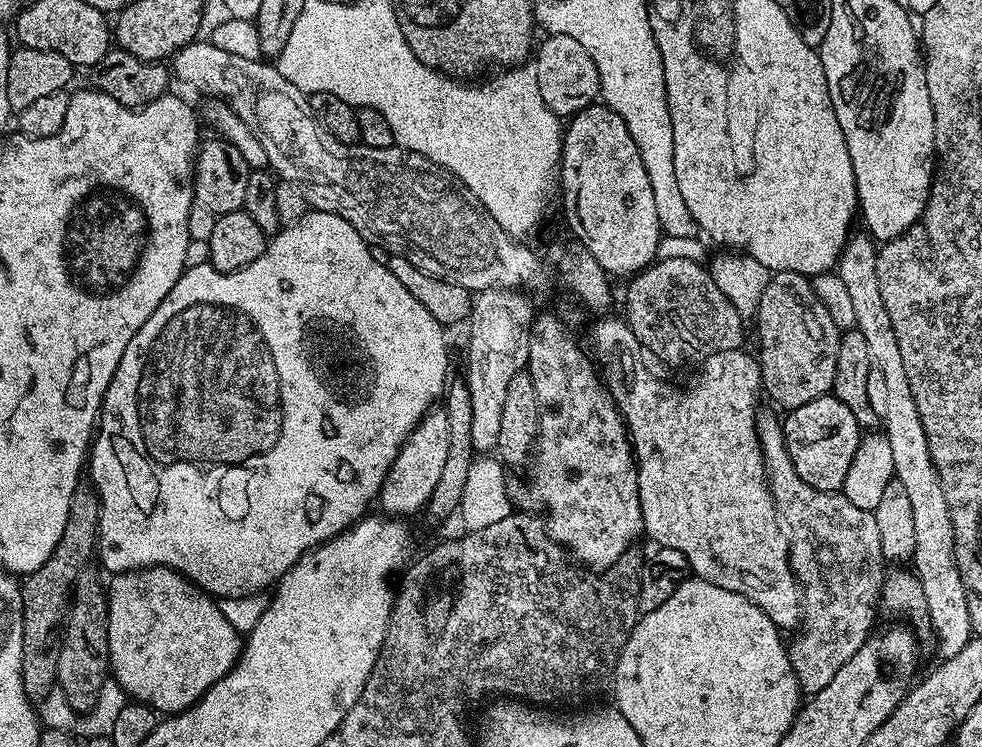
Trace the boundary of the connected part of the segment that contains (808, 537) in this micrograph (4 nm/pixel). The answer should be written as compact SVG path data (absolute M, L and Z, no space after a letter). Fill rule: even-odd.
M761 411L756 417L756 429L764 455L764 474L768 488L772 491L776 511L786 525L788 560L792 564L796 582L800 585L802 597L802 627L795 633L797 636L793 638L792 644L790 640L787 645L788 657L801 689L811 694L822 690L822 686L826 686L826 682L830 682L830 678L834 678L834 674L838 674L838 670L842 670L842 666L850 662L850 658L854 658L868 637L873 635L872 622L876 618L876 608L878 612L880 591L886 575L882 542L878 539L878 522L875 512L858 510L858 506L854 506L854 502L850 502L840 492L814 490L814 486L802 482L786 450L784 425L779 415L776 417L772 412Z

